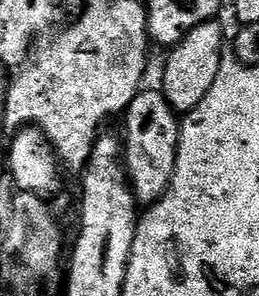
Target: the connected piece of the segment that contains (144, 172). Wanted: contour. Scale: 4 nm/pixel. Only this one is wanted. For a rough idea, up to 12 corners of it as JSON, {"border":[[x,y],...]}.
{"border":[[163,91],[123,113],[133,196],[155,204],[176,169],[180,120]]}

